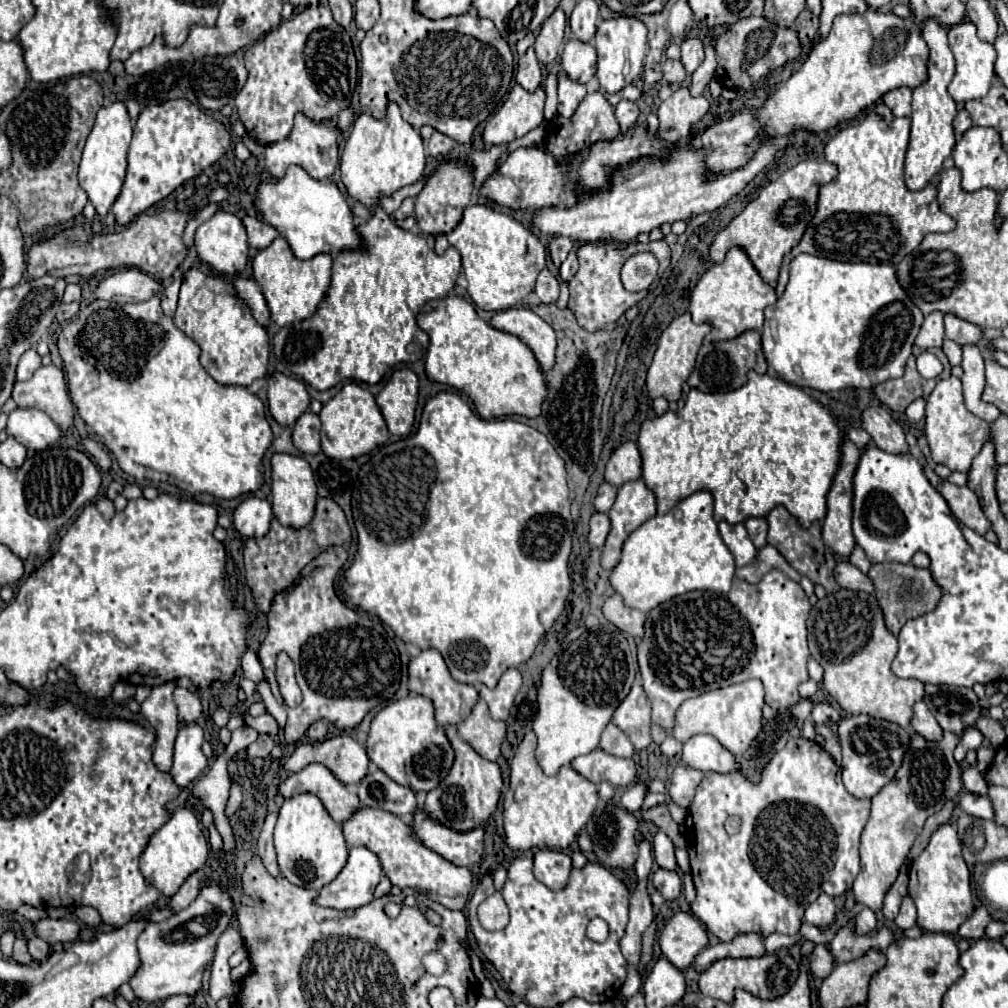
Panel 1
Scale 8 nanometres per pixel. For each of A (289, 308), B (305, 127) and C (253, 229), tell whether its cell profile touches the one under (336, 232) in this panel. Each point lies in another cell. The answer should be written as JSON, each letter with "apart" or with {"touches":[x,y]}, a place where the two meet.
{"A":{"touches":[299,257]},"B":{"touches":[304,171]},"C":{"touches":[269,224]}}

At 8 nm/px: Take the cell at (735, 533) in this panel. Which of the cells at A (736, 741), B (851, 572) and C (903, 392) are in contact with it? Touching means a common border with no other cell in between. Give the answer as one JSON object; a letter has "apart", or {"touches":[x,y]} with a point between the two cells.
{"A":"apart","B":"apart","C":"apart"}

